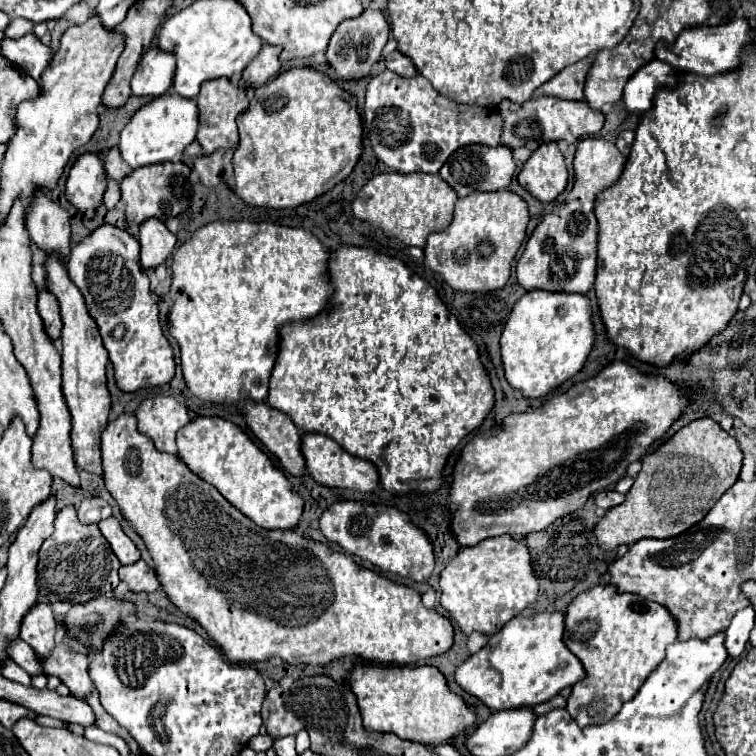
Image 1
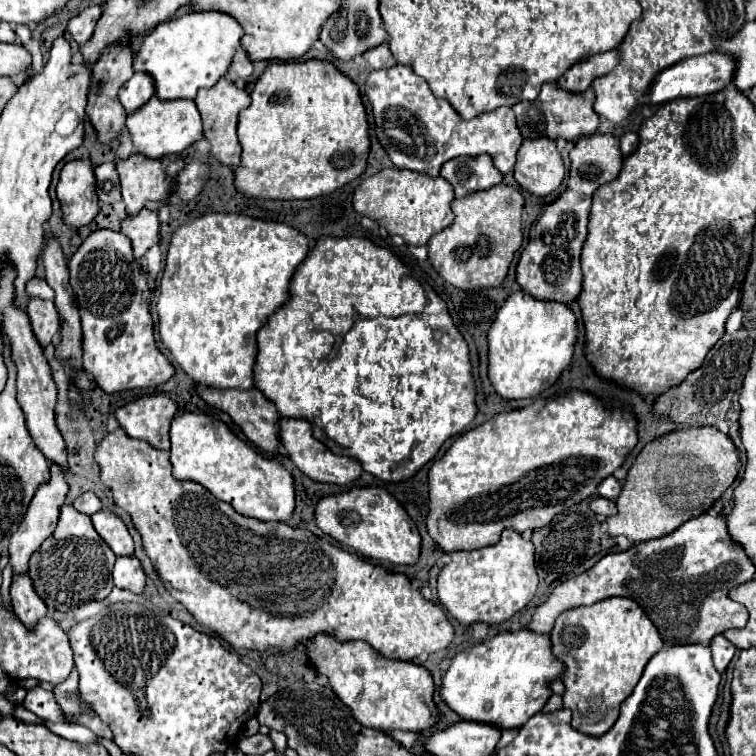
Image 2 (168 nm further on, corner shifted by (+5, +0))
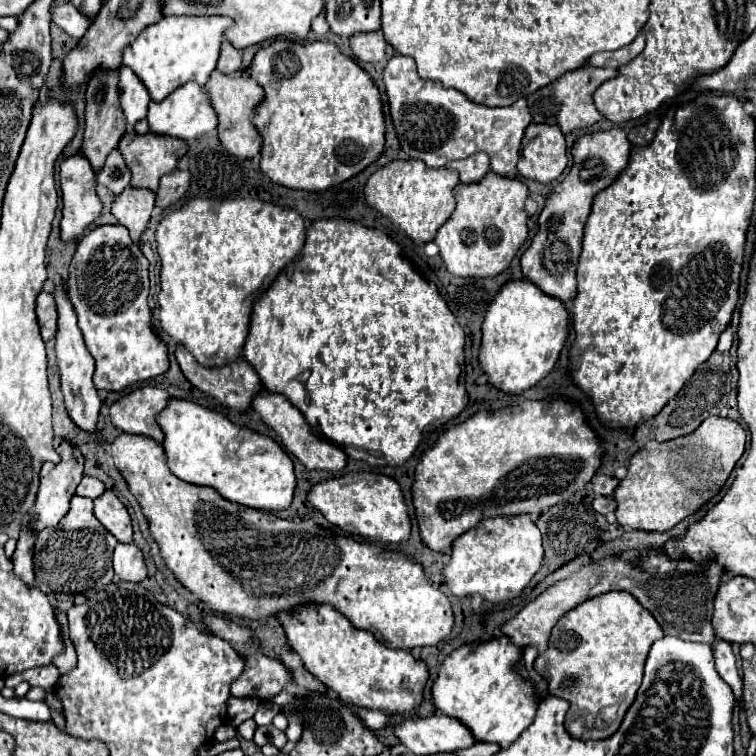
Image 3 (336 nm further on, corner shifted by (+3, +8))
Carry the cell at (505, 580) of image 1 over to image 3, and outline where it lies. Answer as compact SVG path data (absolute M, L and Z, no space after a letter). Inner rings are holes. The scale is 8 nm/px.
M527 514L487 518L475 530L455 538L449 564L443 568L445 586L457 598L479 594L481 598L497 604L517 598L531 578L537 574L543 560L541 532Z

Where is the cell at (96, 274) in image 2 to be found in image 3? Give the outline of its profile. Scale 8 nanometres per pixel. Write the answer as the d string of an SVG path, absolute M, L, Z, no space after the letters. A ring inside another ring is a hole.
M105 224L97 226L89 234L85 234L75 250L75 256L69 266L69 300L77 312L79 328L85 338L85 346L89 348L91 356L95 358L95 388L113 392L123 390L135 382L155 378L169 368L167 346L157 338L151 324L151 308L147 304L149 294L149 276L147 276L149 262L143 256L141 248L131 242L129 232L121 224Z

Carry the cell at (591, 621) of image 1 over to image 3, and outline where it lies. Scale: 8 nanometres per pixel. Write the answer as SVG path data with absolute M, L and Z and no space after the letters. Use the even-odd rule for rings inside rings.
M607 592L589 598L569 610L555 624L549 648L537 656L535 670L547 680L553 696L565 698L571 708L565 728L579 740L601 740L611 736L641 686L647 652L663 636L661 626L631 594ZM615 706L615 718L603 718L603 708Z

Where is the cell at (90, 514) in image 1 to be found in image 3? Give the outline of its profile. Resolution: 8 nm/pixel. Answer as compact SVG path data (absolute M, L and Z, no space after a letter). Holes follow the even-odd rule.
M83 476L81 484L77 486L77 496L87 496L87 498L97 498L105 492L105 486L101 480L97 478L89 478L89 476Z

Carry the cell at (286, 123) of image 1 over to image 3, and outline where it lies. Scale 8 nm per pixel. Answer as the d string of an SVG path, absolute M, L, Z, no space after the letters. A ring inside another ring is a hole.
M277 40L255 54L249 74L265 90L253 114L263 138L259 168L275 184L323 192L357 176L383 152L385 116L379 90L333 42Z

